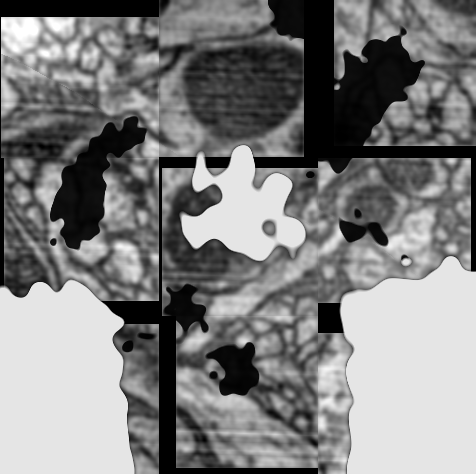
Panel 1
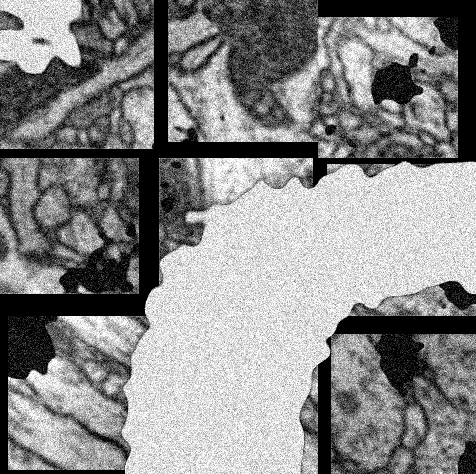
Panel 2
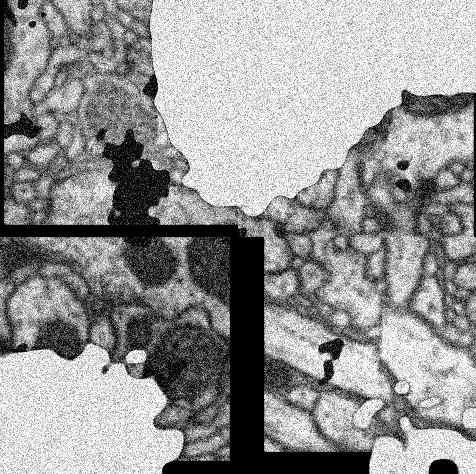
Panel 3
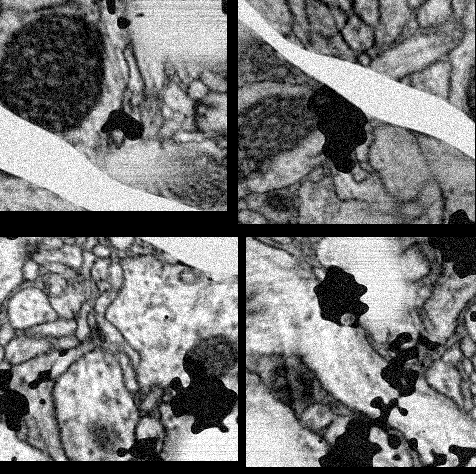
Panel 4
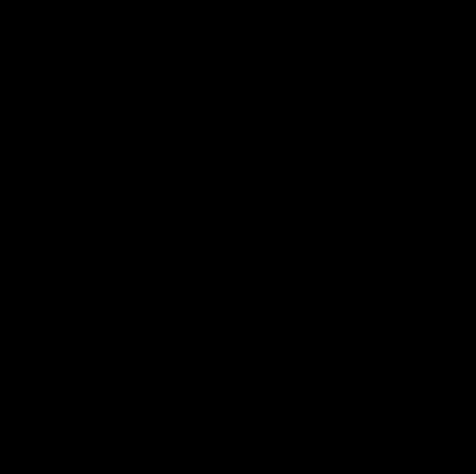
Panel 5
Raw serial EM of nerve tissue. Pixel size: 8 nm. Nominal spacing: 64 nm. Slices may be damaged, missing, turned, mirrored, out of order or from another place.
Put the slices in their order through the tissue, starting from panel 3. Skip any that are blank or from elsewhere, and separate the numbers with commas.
3, 4, 2, 1

